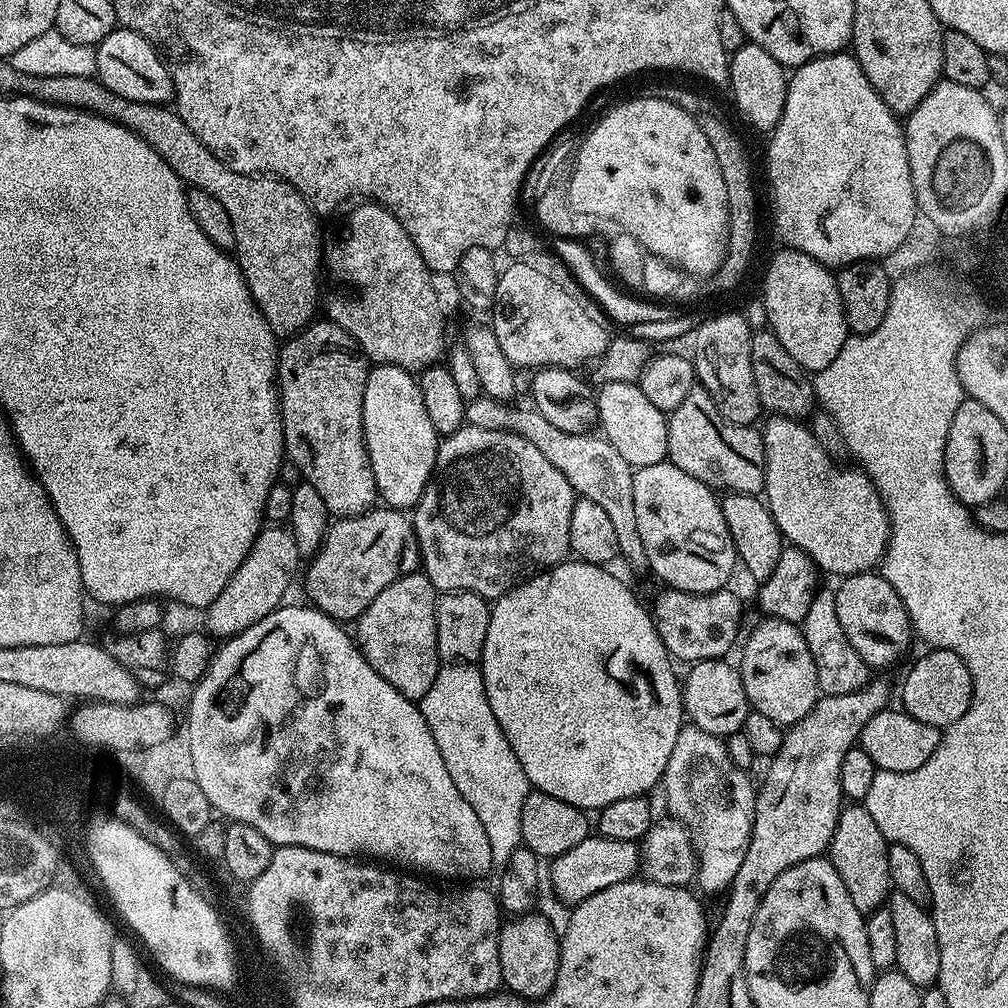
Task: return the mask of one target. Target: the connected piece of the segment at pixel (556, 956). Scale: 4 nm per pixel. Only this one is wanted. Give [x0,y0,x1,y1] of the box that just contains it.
[498,910,560,1000]

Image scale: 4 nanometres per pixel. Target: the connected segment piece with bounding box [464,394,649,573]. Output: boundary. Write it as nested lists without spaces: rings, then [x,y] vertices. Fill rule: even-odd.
[[[481,394],[478,398],[467,401],[464,419],[471,427],[478,430],[513,432],[522,438],[526,438],[526,442],[530,442],[530,446],[538,449],[542,453],[542,458],[546,458],[546,462],[550,462],[550,466],[562,470],[566,482],[570,482],[570,486],[577,497],[594,502],[597,506],[602,506],[604,513],[610,517],[610,523],[612,523],[614,529],[614,538],[618,538],[616,550],[619,559],[621,561],[624,559],[634,571],[647,573],[649,566],[646,558],[646,545],[642,542],[642,534],[638,530],[638,518],[634,514],[634,478],[632,477],[634,469],[632,465],[626,462],[626,458],[622,458],[622,454],[618,454],[618,450],[614,450],[614,446],[610,446],[610,442],[604,439],[603,435],[566,434],[566,430],[558,430],[558,426],[550,426],[550,422],[546,422],[546,418],[542,418],[542,414],[537,412],[535,407],[527,407],[515,408],[512,402],[505,402],[503,399]]]

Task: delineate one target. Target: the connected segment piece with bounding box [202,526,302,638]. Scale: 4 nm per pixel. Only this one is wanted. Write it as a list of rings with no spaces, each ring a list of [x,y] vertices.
[[[261,527],[242,566],[238,566],[235,574],[228,579],[222,594],[218,594],[218,598],[214,598],[214,602],[210,602],[208,607],[203,609],[203,627],[207,635],[212,638],[236,636],[242,630],[254,626],[254,622],[262,622],[262,618],[266,618],[275,608],[285,603],[284,595],[287,594],[292,575],[300,563],[302,557],[287,527]]]

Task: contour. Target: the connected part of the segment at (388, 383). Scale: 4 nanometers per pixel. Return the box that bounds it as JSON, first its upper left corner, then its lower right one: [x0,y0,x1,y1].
[362,365,438,510]

